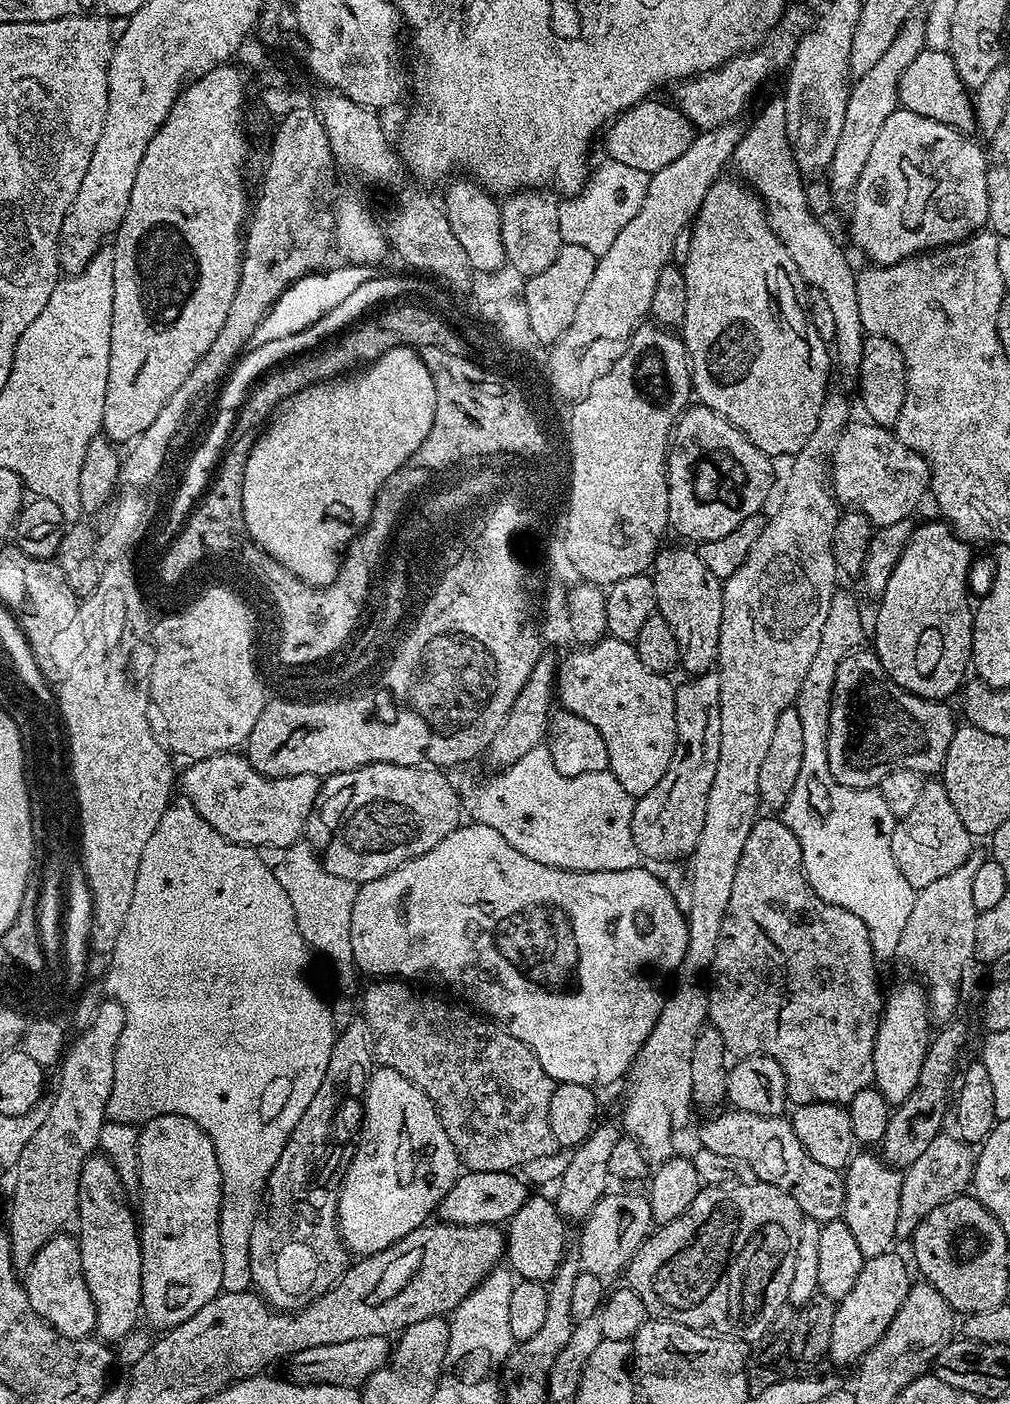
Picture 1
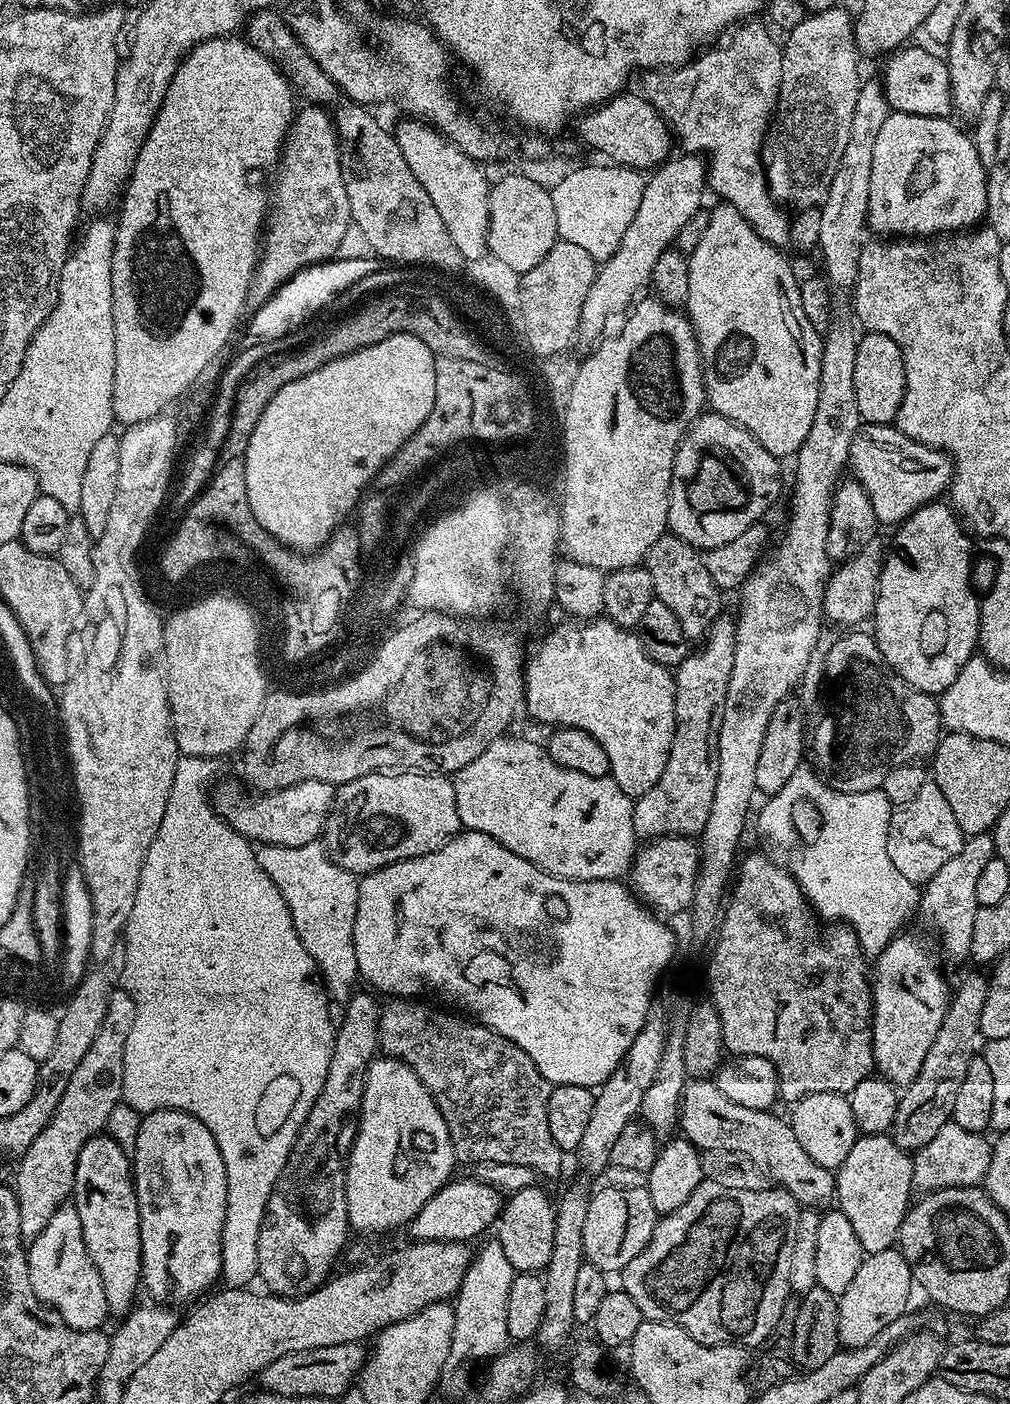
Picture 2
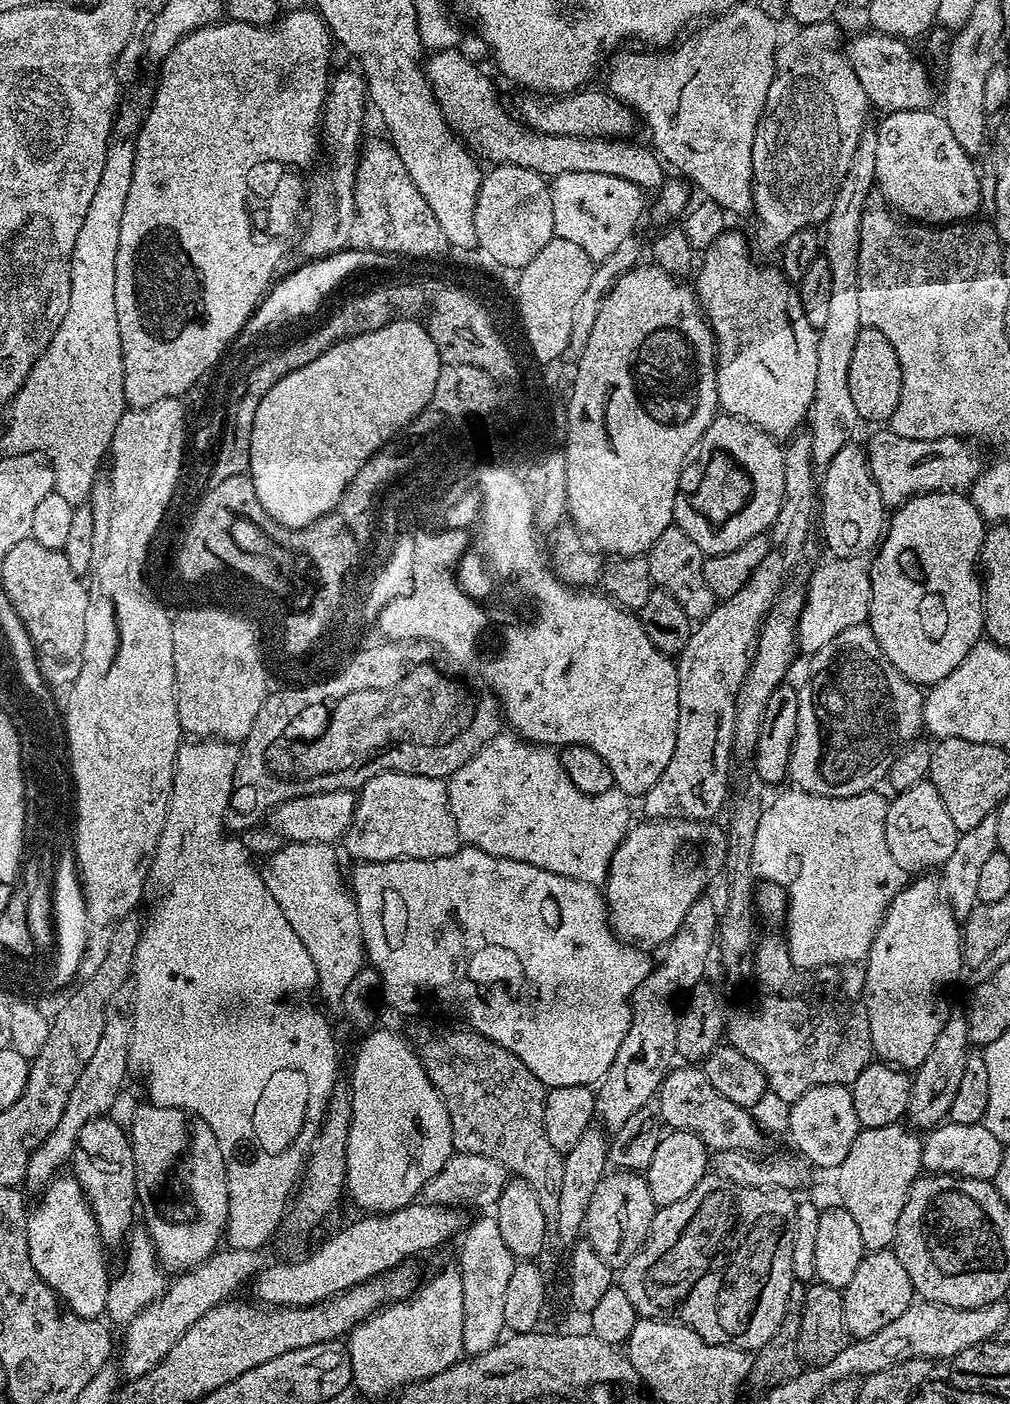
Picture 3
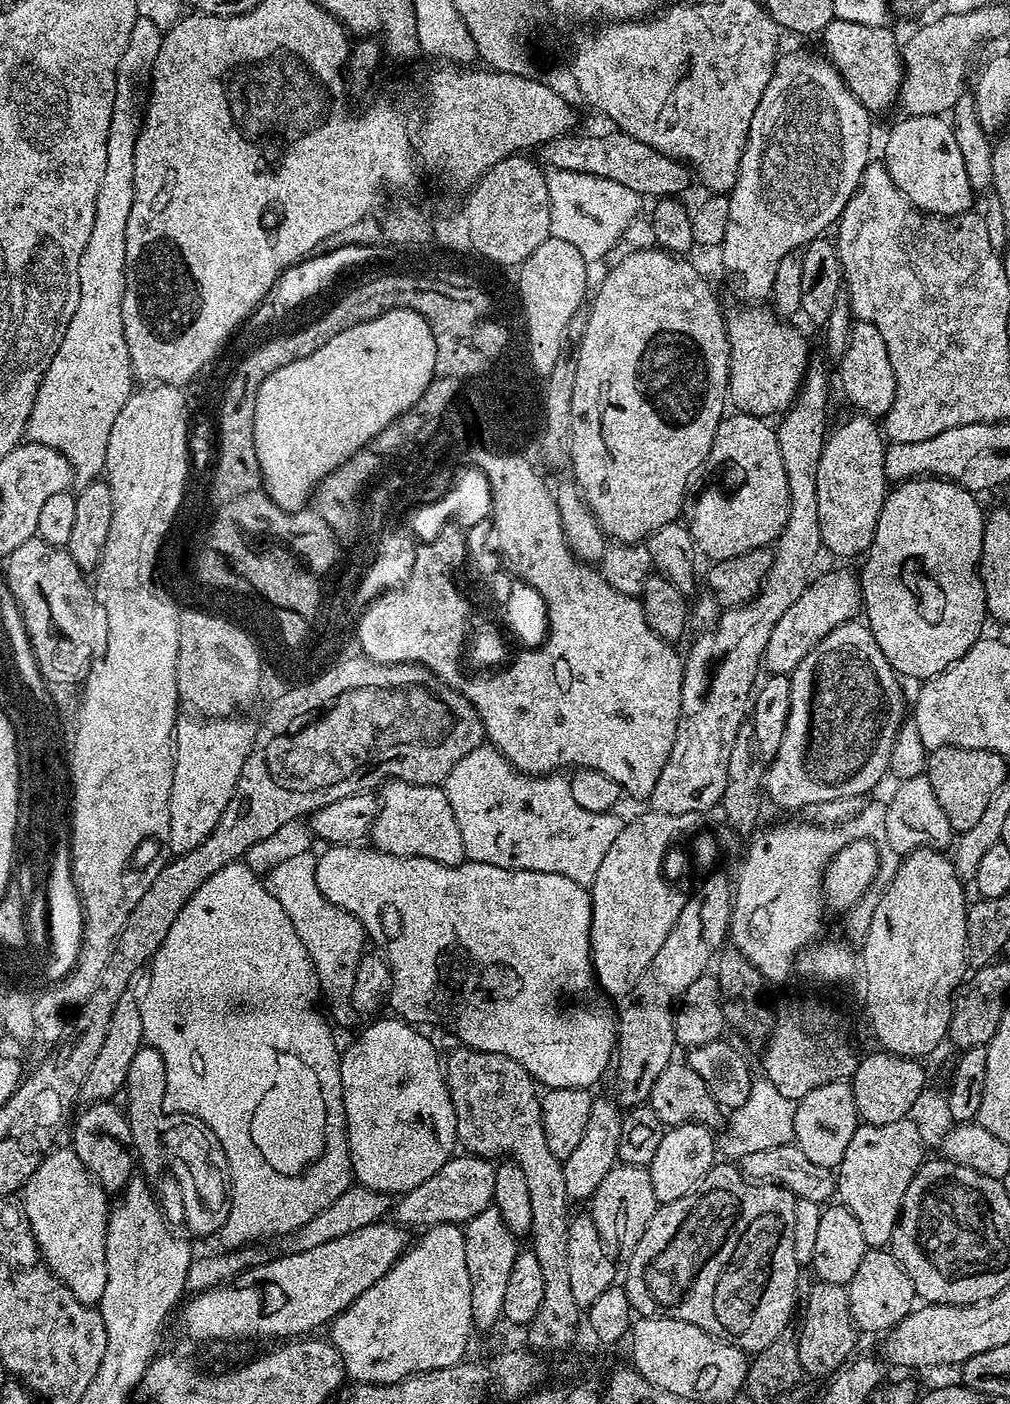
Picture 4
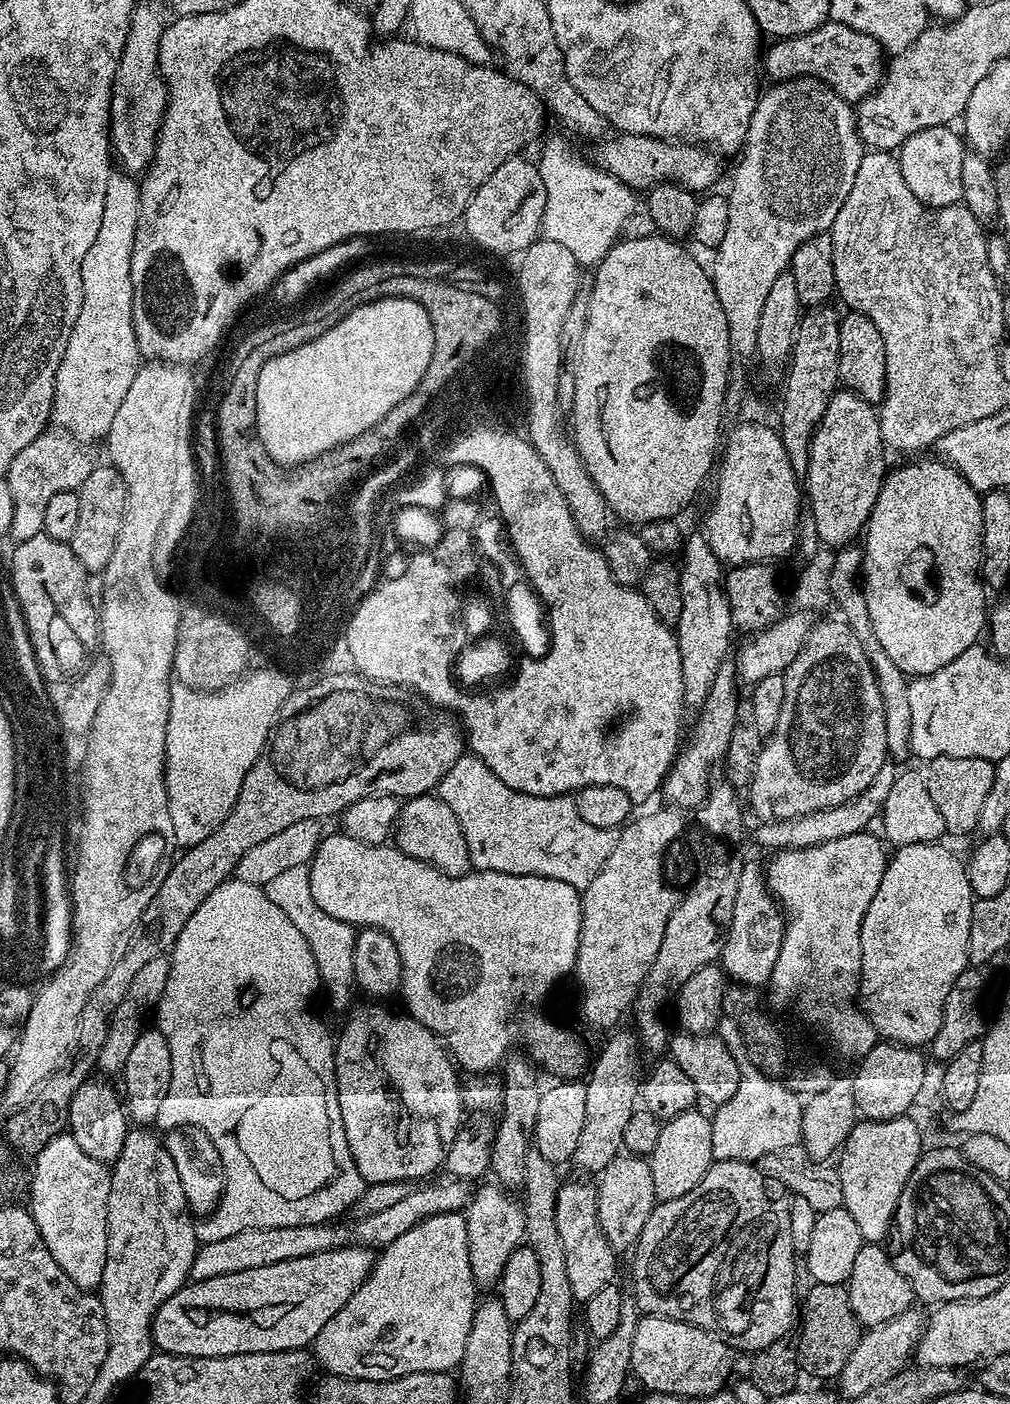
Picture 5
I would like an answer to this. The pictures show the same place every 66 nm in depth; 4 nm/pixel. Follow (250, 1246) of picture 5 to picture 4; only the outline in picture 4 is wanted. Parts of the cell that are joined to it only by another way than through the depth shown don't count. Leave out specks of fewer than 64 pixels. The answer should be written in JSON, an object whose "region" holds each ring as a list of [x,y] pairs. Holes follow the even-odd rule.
{"region":[[[458,1154],[447,1160],[426,1182],[403,1193],[394,1204],[394,1220],[409,1229],[433,1224],[465,1224],[493,1203],[495,1165],[485,1157]],[[492,1164],[492,1165],[491,1165]],[[400,1200],[400,1201],[398,1201]]]}

